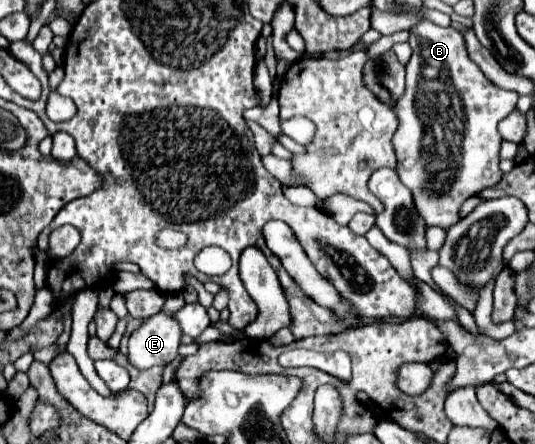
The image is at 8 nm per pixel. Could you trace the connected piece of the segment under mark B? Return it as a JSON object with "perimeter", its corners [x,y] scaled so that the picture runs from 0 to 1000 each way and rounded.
{"perimeter":[[[787,47],[768,65],[764,101],[772,124],[757,146],[757,205],[738,232],[738,255],[746,264],[746,291],[735,309],[735,331],[746,358],[738,385],[757,421],[768,426],[776,471],[798,511],[817,507],[836,516],[858,498],[858,471],[869,448],[921,421],[940,399],[940,385],[933,381],[933,331],[940,313],[929,300],[929,277],[963,245],[970,214],[929,196],[903,169],[903,160],[895,160],[865,106],[865,79],[847,61]]]}

